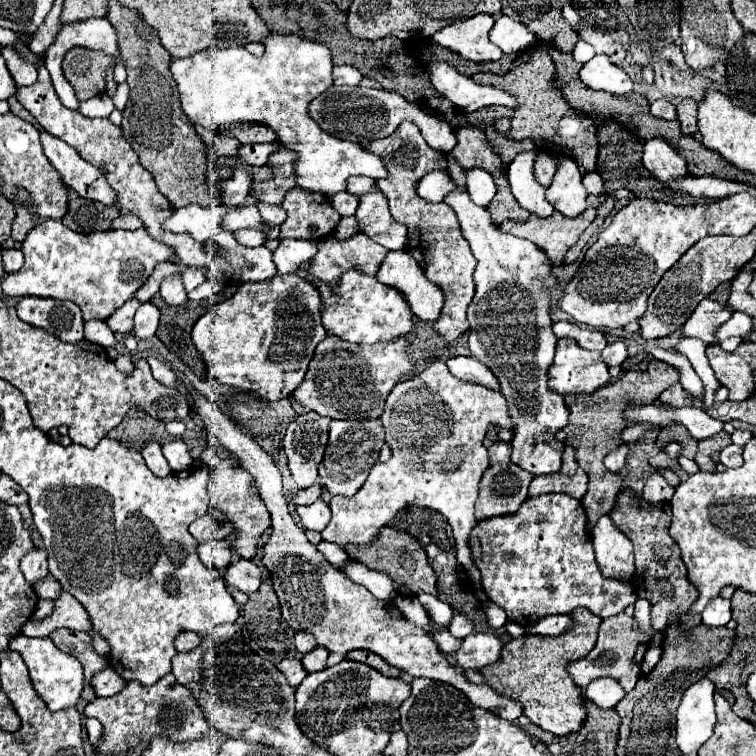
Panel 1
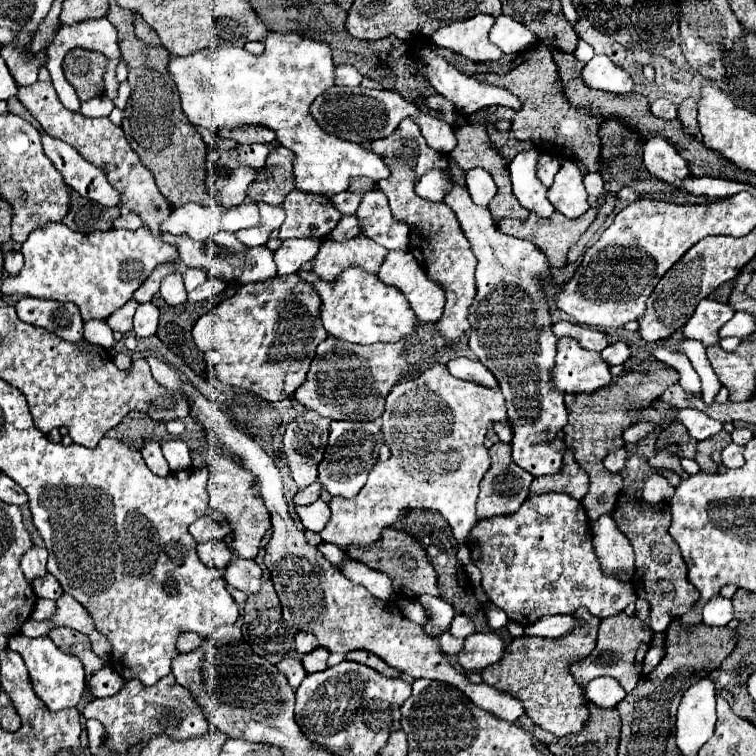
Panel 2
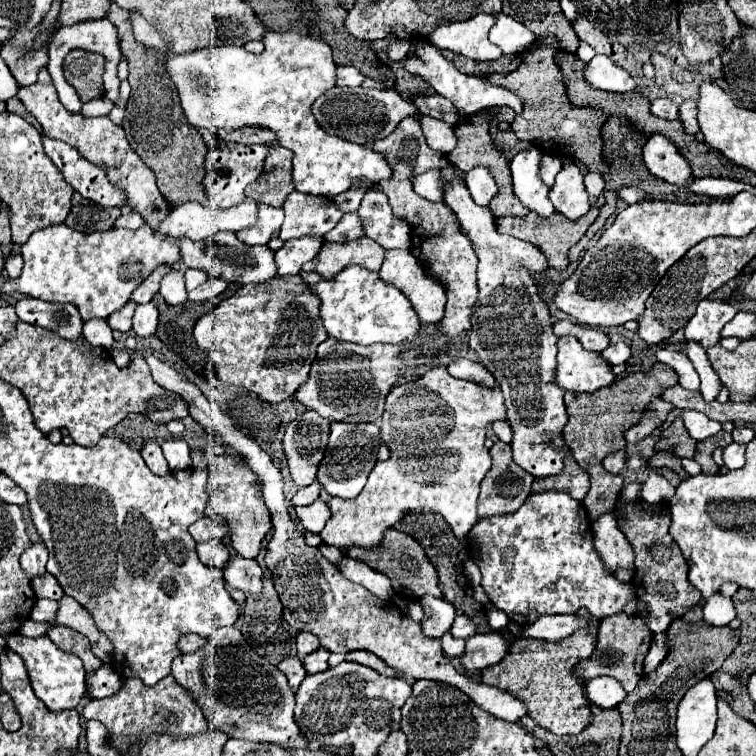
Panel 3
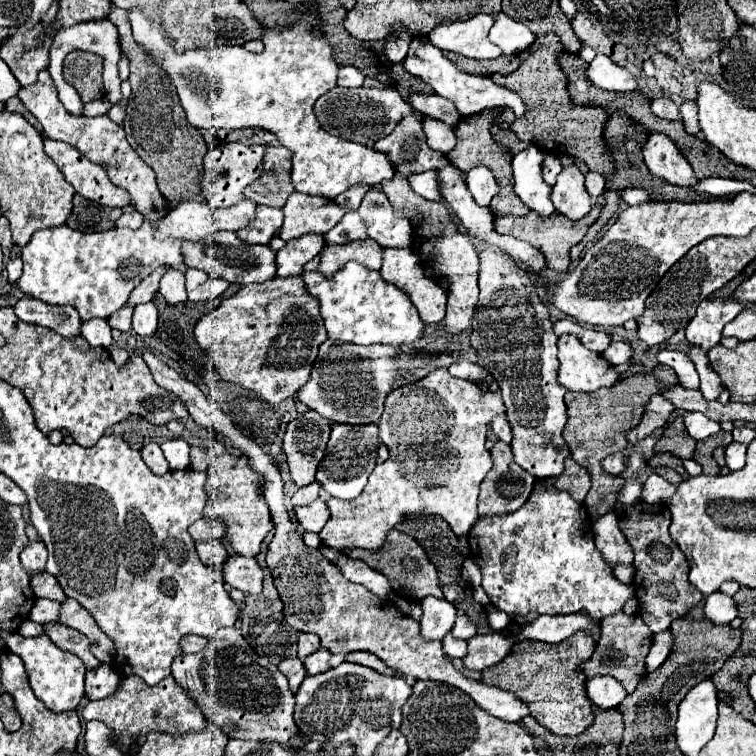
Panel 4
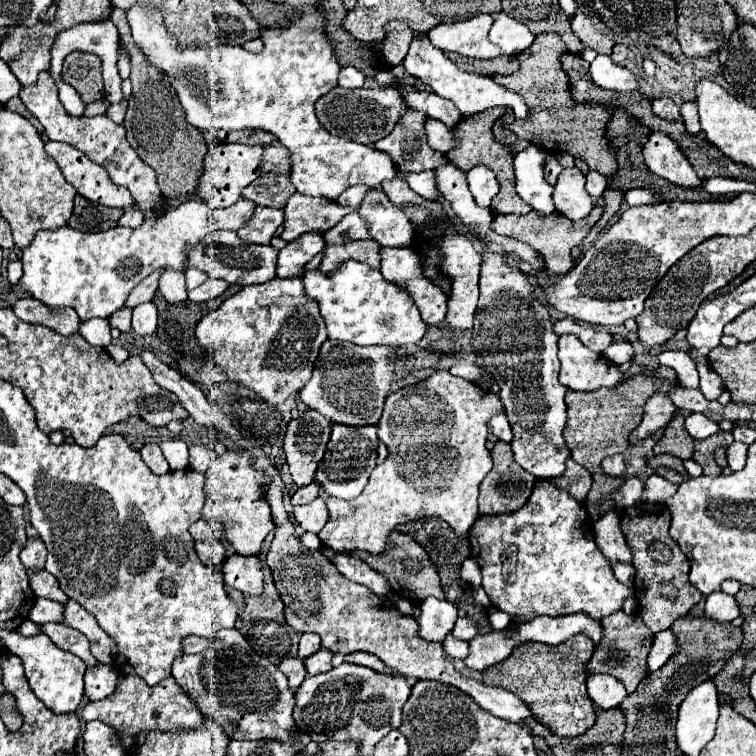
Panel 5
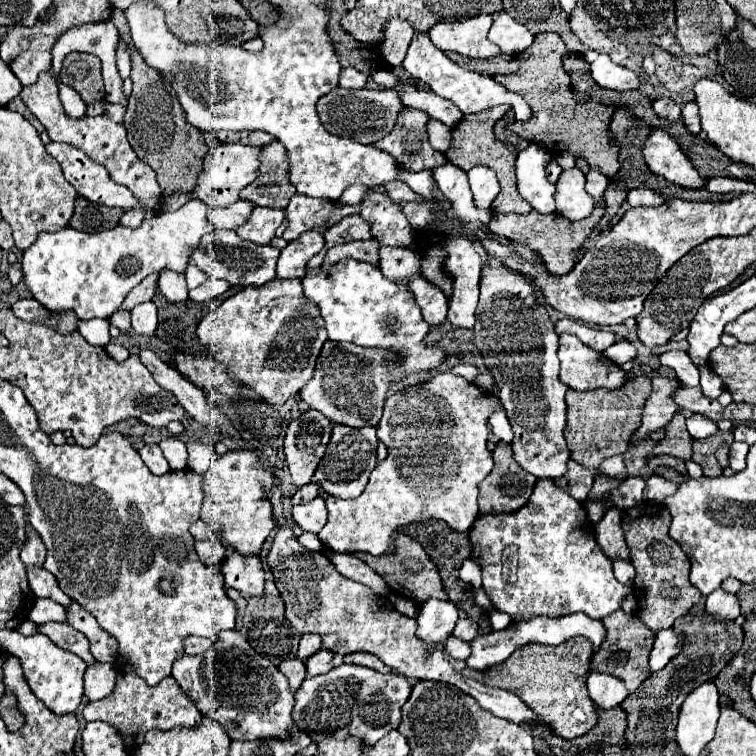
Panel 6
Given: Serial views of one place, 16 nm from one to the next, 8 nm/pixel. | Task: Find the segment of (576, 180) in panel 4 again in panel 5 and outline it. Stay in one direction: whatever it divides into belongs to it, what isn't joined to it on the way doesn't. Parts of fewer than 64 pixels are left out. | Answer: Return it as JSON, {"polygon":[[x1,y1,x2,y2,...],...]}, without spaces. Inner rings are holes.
{"polygon":[[576,166,564,168,560,172,552,200,556,212,570,220,580,220,588,216,594,207,593,200,585,189,585,176]]}

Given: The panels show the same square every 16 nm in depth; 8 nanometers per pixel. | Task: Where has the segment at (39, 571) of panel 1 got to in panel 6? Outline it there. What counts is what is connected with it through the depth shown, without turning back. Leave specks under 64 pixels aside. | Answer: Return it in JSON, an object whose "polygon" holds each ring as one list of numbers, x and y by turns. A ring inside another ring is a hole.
{"polygon":[[38,534,26,536,26,544,24,544,22,552,20,552,20,560,24,562,26,568,30,568,30,566,44,566,46,546,44,546,44,542,40,540]]}

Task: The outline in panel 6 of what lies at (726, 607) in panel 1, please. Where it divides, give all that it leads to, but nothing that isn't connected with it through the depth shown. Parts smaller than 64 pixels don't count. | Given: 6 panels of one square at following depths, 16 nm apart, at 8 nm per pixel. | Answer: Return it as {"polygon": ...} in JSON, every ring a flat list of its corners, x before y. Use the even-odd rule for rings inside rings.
{"polygon":[[718,588,716,592,712,592,706,600,706,612,710,616,714,616,716,620,724,622,724,620,734,620,740,616,740,604,736,600,734,594,724,592,722,588]]}

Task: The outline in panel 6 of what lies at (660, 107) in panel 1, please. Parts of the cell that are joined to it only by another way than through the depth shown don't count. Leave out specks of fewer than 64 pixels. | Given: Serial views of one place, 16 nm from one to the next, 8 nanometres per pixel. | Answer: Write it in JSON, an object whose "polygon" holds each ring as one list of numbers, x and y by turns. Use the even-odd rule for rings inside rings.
{"polygon":[[658,98,652,102,652,108,660,118,668,122,676,122,680,119,680,106,672,98]]}

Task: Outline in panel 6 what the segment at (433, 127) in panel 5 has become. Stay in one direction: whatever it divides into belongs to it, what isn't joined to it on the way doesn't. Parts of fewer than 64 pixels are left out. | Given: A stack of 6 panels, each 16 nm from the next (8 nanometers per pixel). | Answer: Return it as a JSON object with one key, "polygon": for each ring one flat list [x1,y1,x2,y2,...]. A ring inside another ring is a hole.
{"polygon":[[430,120,428,122,428,136,430,136,430,144,436,148,436,150,440,150,442,154,444,152,448,152,448,148,452,146,452,134,450,134,452,130,446,126,446,124,442,124,440,120]]}

